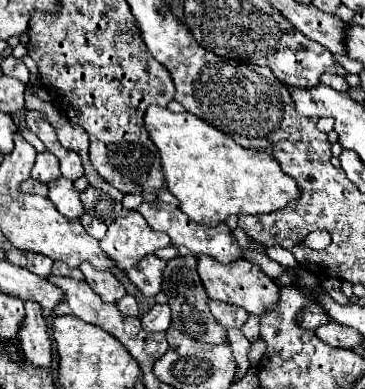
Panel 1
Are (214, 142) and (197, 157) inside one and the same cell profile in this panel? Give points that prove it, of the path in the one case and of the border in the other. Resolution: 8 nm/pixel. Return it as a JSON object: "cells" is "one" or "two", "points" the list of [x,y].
{"cells":"one","points":[[203,147]]}

